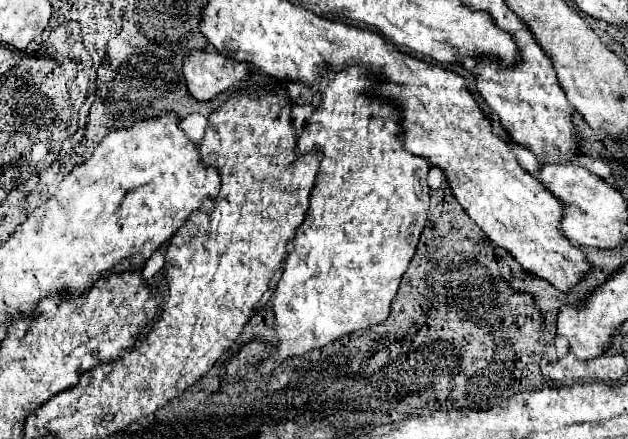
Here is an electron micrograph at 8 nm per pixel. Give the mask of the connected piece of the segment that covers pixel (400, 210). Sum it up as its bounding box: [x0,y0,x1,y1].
[257,66,429,376]

